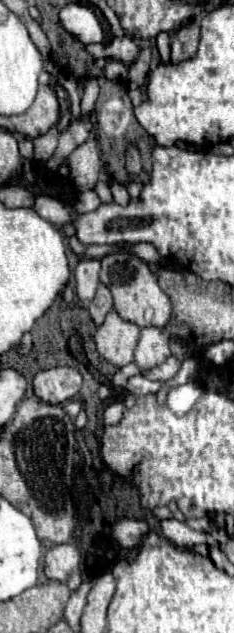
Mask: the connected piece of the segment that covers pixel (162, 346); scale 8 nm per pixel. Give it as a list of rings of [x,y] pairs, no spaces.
[[[142,328],[140,330],[140,340],[136,344],[134,350],[134,362],[138,364],[138,368],[144,370],[152,370],[160,364],[164,364],[170,356],[170,348],[168,348],[168,334],[160,328]]]

